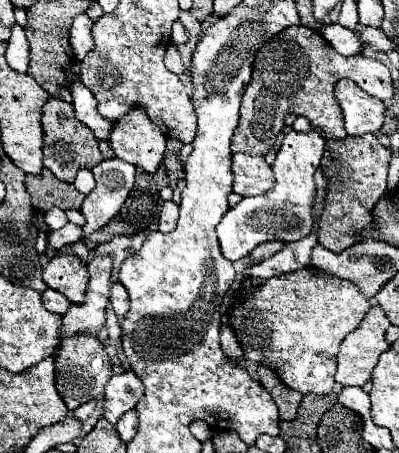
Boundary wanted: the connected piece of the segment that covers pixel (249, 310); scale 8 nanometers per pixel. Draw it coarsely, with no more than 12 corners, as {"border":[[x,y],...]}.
{"border":[[311,267],[229,307],[245,359],[327,395],[371,301]]}

